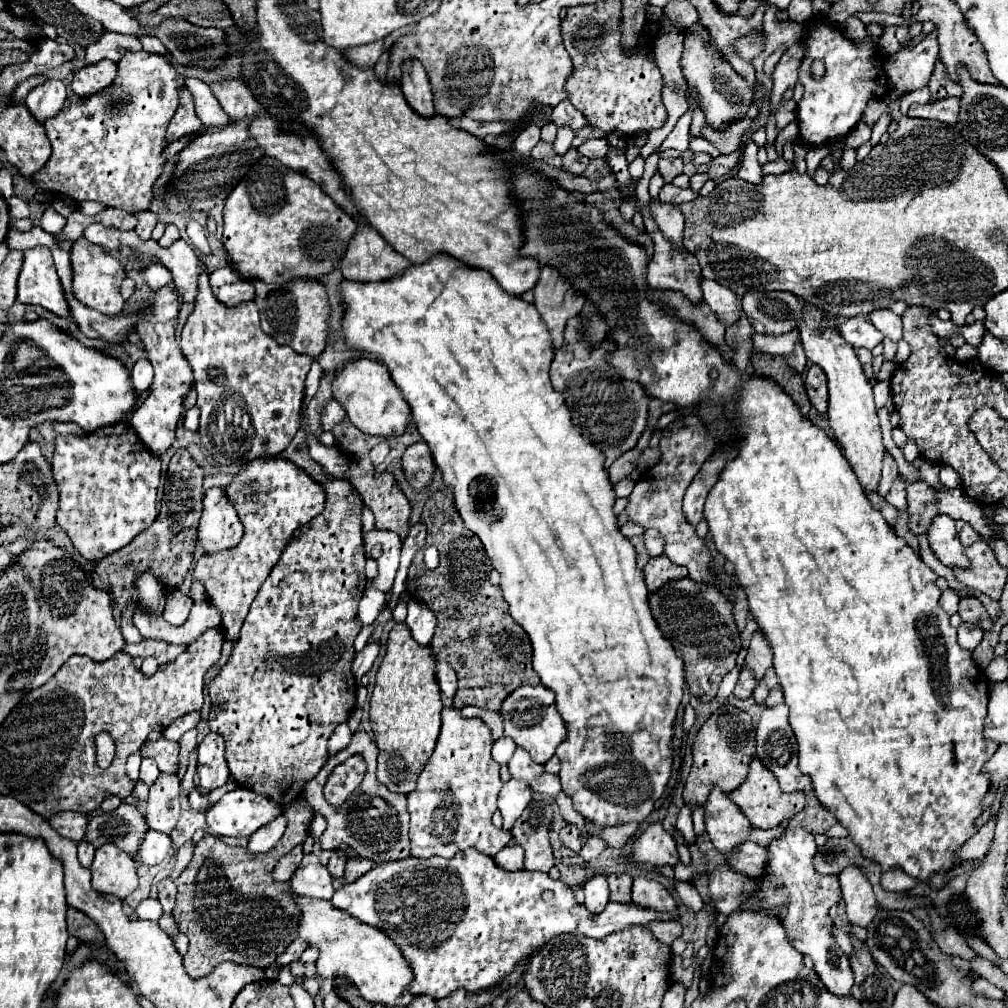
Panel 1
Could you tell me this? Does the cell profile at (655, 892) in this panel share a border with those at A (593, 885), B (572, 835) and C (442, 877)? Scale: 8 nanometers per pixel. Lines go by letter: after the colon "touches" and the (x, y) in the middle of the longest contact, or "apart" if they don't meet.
A: apart
B: apart
C: touches (651, 909)

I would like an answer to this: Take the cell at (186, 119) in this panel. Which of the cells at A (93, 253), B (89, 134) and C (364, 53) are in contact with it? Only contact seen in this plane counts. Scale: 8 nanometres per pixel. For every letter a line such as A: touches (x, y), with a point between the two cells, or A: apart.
A: apart
B: touches (173, 115)
C: apart

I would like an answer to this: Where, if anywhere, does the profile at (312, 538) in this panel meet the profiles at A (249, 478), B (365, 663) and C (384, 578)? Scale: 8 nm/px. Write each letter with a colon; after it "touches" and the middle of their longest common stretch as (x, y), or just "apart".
A: touches (280, 556)
B: touches (351, 667)
C: touches (362, 543)

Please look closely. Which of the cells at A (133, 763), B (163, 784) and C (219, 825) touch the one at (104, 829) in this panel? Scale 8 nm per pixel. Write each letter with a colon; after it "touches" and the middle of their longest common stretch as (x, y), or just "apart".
A: apart
B: touches (146, 822)
C: apart

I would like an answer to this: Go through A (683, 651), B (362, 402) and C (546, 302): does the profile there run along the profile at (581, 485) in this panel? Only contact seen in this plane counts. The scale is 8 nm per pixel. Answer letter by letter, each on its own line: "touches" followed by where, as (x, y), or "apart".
A: touches (667, 639)
B: touches (393, 382)
C: touches (545, 325)

